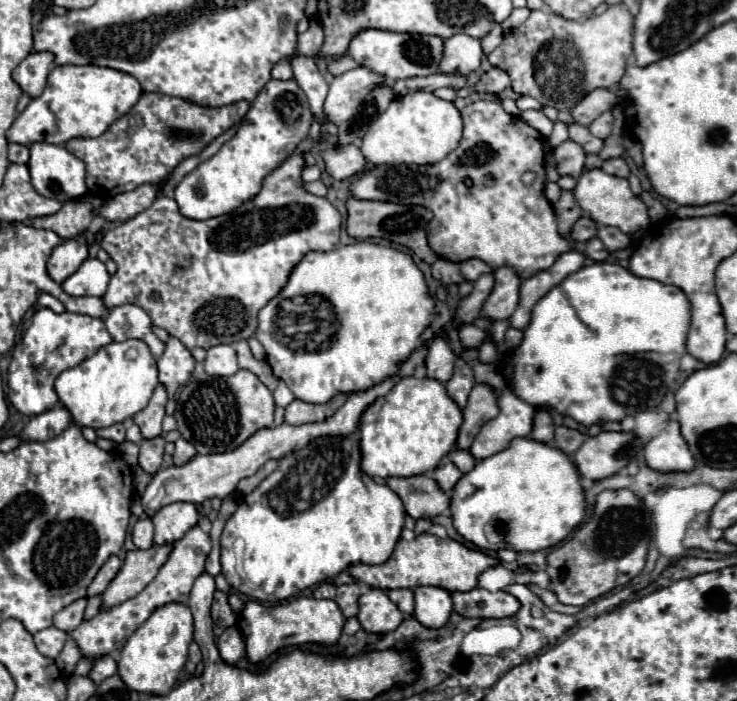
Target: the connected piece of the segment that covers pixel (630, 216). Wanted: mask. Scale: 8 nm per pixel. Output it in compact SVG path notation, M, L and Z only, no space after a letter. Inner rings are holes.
M586 170L582 174L582 178L578 178L576 188L572 190L578 206L596 222L602 226L616 226L626 234L634 234L638 228L646 228L648 226L648 212L644 202L632 194L630 184L626 178L618 178L618 176L610 176L602 170Z

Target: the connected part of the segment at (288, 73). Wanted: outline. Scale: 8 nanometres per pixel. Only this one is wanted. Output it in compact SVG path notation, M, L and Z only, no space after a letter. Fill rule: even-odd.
M284 58L284 60L280 60L278 64L275 64L272 68L271 76L273 79L278 80L288 80L293 78L290 58Z

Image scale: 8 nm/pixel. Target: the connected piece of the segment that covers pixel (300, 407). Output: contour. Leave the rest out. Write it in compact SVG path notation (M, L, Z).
M340 394L336 398L332 398L326 404L308 404L302 400L292 400L286 406L286 422L290 424L302 424L302 422L320 422L322 418L328 418L330 414L334 414L334 410L338 410L338 406L342 406L346 402L348 394Z

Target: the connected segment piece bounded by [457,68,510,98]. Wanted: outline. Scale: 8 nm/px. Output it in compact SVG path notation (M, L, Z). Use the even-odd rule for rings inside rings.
M492 68L488 70L478 84L474 84L472 87L465 87L457 91L457 95L460 98L466 98L474 93L492 93L500 94L504 88L510 86L510 78L504 70L500 68Z

